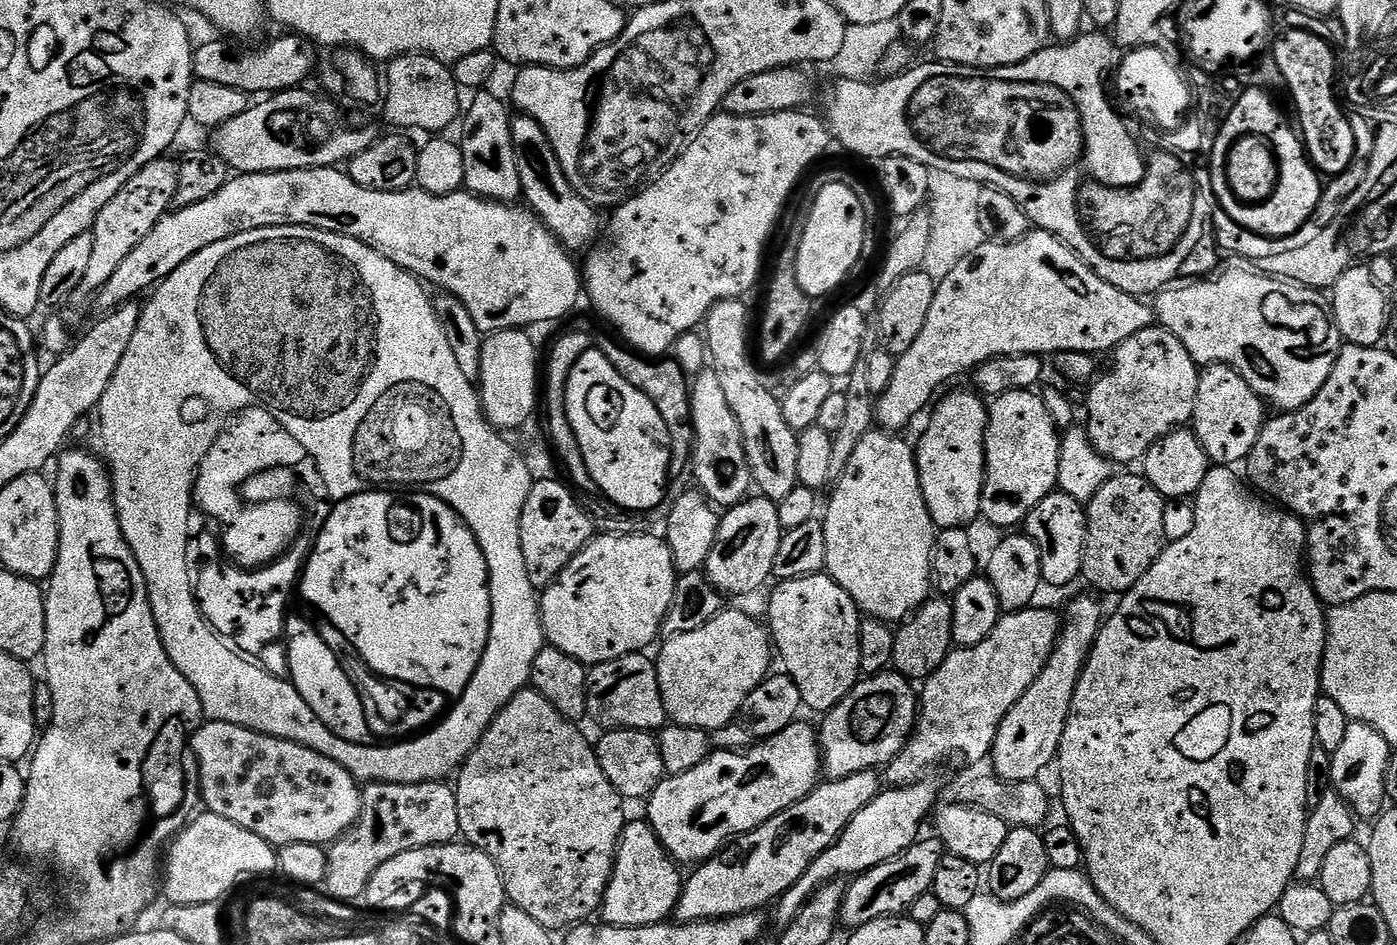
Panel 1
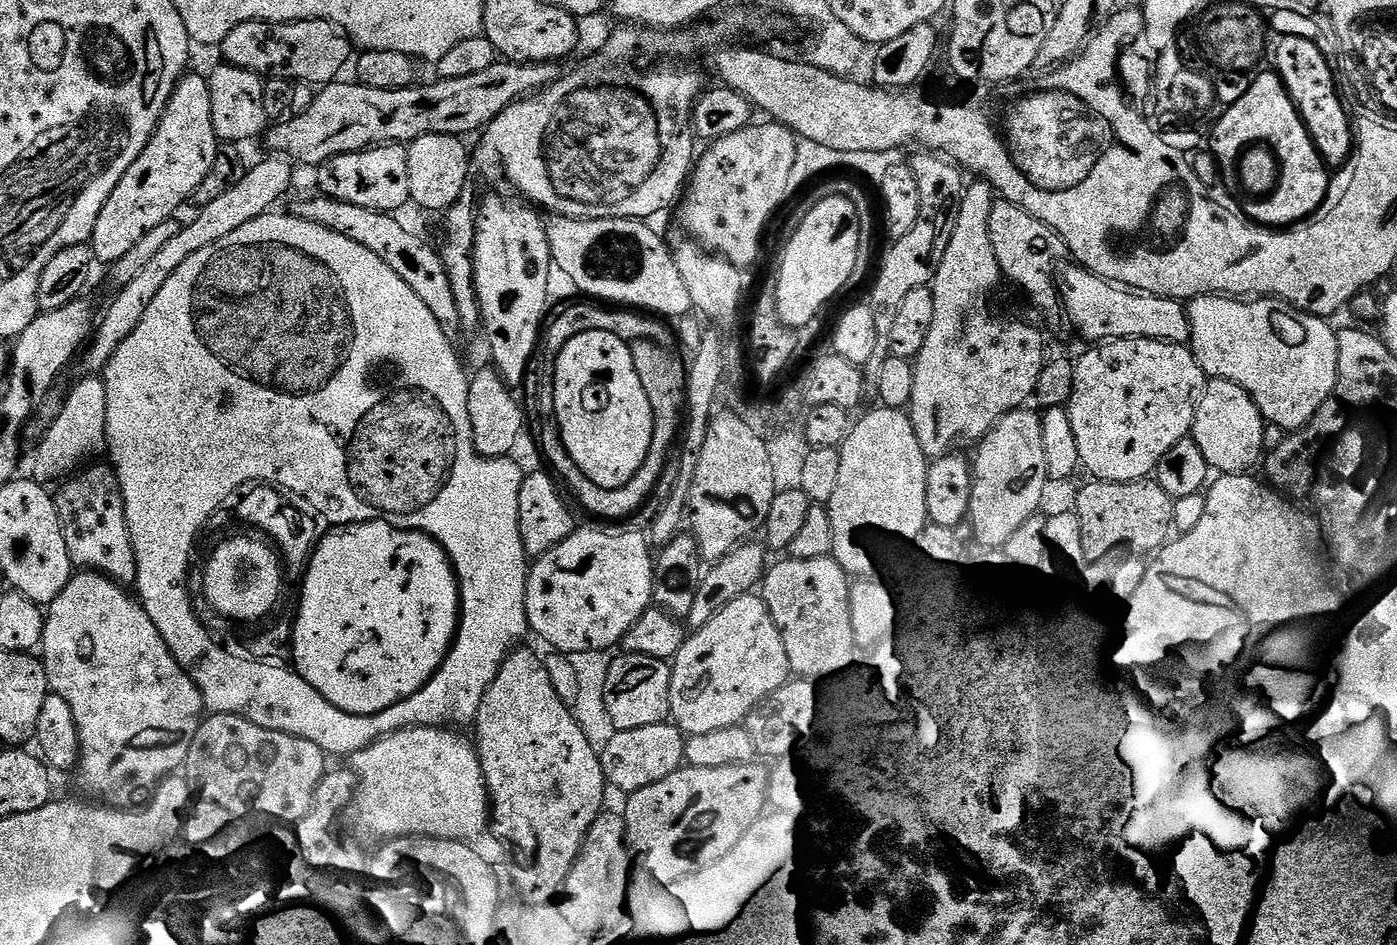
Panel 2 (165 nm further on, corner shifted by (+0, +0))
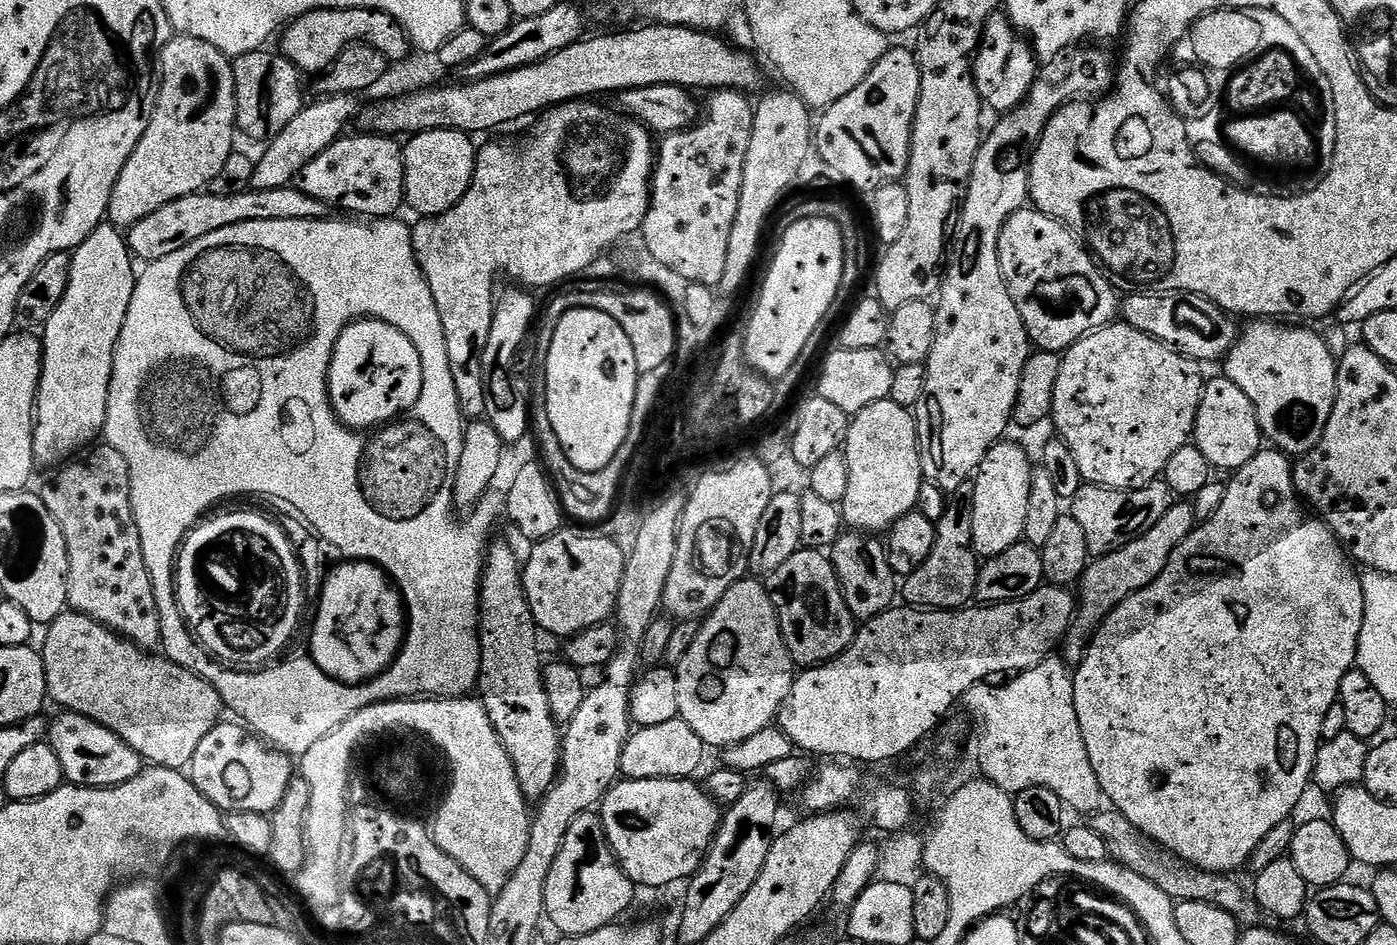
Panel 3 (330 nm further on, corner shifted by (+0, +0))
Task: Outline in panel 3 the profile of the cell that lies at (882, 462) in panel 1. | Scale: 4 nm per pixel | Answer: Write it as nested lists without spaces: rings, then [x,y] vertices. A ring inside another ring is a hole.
[[[891,398],[874,402],[866,410],[855,413],[848,426],[848,438],[842,449],[850,462],[850,487],[842,505],[844,522],[849,529],[865,534],[880,534],[891,528],[898,518],[915,509],[920,487],[926,483],[920,465],[920,440],[916,436],[916,417],[909,409],[898,406]]]

